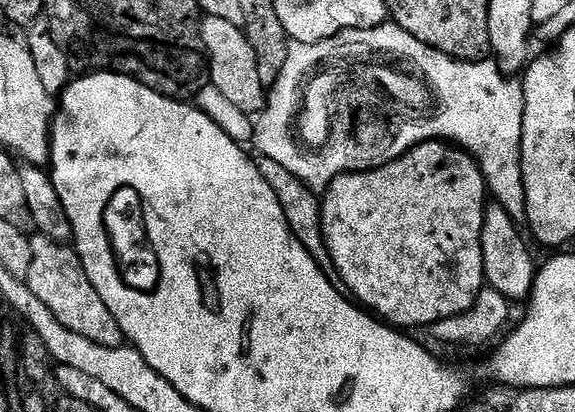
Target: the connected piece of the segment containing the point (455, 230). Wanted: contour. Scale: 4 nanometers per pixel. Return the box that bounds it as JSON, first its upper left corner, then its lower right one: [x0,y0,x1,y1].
[321,141,489,331]

